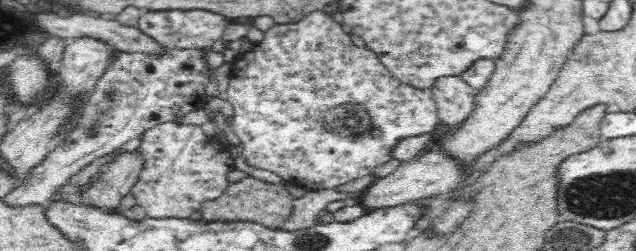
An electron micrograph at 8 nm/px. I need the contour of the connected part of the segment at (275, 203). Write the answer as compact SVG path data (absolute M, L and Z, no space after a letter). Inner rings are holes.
M251 177L229 183L223 195L200 207L201 220L205 223L222 221L223 223L257 223L267 229L279 230L292 211L291 191L280 184L272 184Z

